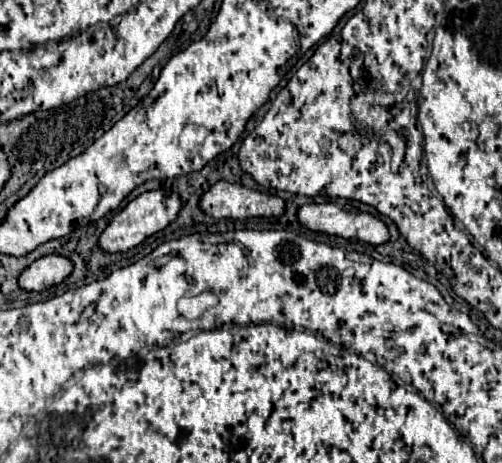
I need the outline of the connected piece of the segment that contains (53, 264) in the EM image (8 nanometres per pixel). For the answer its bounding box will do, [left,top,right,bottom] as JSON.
[17,254,73,292]

